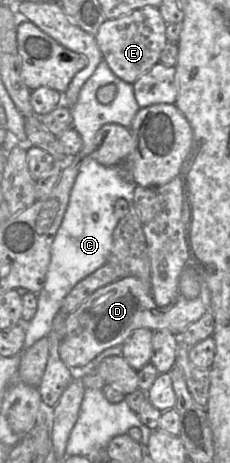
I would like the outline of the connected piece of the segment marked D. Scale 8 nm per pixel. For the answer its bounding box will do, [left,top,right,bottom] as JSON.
[59,277,211,369]

